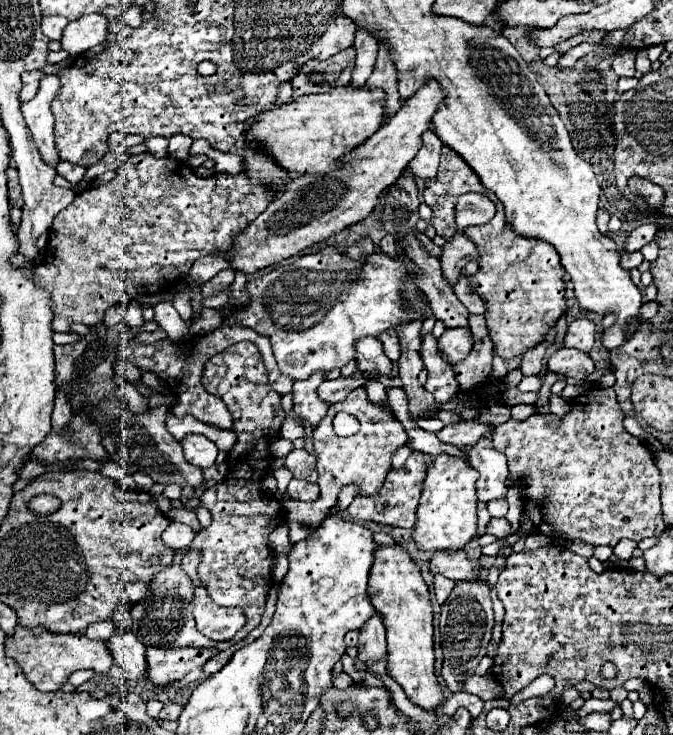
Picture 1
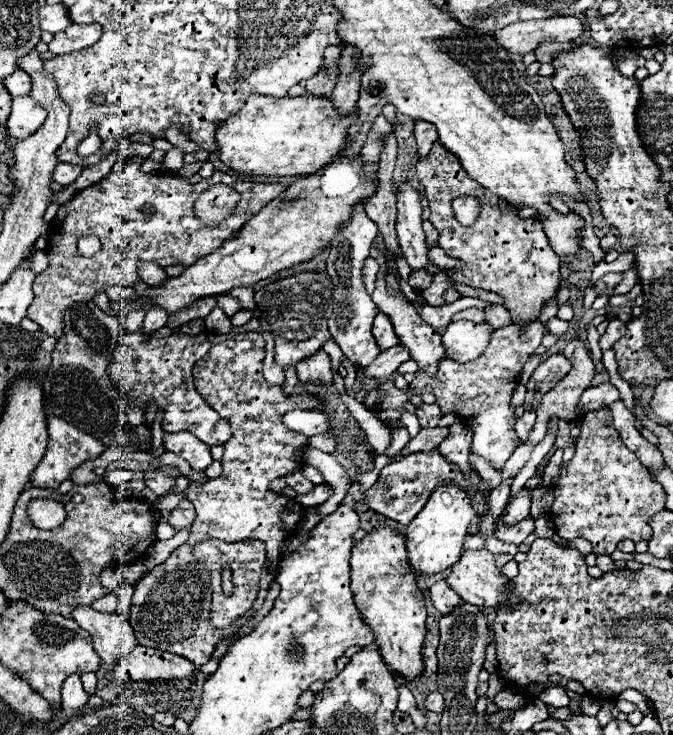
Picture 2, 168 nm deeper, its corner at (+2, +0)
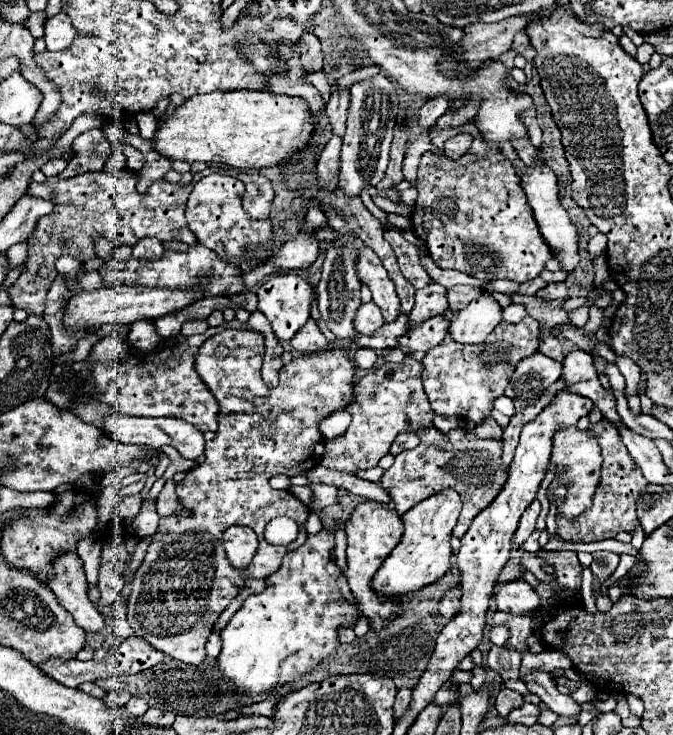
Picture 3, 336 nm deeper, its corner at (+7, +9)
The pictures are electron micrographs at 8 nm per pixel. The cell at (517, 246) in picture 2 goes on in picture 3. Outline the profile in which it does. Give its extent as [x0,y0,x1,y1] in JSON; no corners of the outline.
[410,123,552,281]

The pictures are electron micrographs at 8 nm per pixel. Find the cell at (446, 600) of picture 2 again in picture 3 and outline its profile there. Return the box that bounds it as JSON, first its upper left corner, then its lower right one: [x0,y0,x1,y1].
[440,587,462,621]

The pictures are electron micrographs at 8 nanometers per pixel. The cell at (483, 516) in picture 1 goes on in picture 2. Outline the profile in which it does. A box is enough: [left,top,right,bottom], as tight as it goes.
[439,422,481,488]

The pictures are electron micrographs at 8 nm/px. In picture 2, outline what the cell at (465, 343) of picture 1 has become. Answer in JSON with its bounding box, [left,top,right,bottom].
[441,320,493,362]

